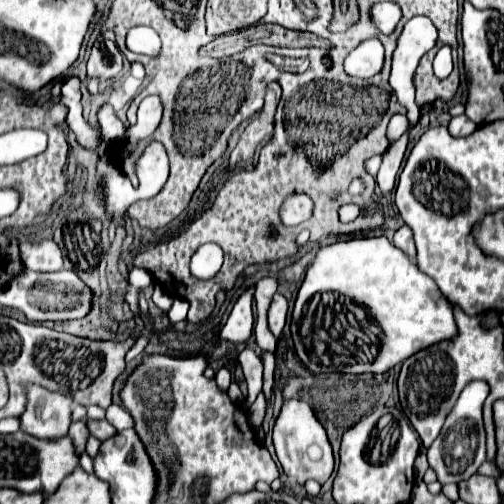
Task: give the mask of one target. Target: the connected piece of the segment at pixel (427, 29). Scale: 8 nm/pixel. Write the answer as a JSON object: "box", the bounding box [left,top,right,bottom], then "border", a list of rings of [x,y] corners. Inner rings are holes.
{"box":[390,16,438,130],"border":[[[414,16],[406,22],[400,38],[398,48],[394,50],[392,58],[392,74],[390,74],[390,86],[394,94],[400,98],[402,104],[408,108],[408,122],[410,130],[418,124],[420,108],[414,102],[414,74],[418,68],[420,58],[436,46],[438,30],[426,16]]]}

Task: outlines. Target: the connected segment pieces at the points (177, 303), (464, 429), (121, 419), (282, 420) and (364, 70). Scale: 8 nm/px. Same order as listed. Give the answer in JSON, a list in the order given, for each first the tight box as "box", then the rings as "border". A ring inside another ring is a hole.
[{"box":[168,297,189,326],"border":[[[176,297],[172,308],[168,312],[170,326],[175,326],[178,322],[183,321],[187,317],[189,304],[186,300]]]},{"box":[428,380,488,484],"border":[[[480,380],[470,382],[462,390],[450,416],[446,418],[442,434],[428,448],[430,468],[436,472],[440,484],[464,482],[466,478],[470,478],[470,474],[476,474],[478,466],[486,460],[486,434],[484,434],[484,424],[482,424],[482,404],[486,396],[488,396],[486,382],[480,382]]]},{"box":[106,404,134,430],"border":[[[112,404],[108,410],[106,410],[106,420],[116,428],[116,430],[126,430],[126,428],[134,428],[134,418],[130,418],[130,414],[118,406],[118,404]]]},{"box":[274,400,334,484],"border":[[[286,400],[274,426],[274,448],[286,476],[296,478],[298,484],[316,480],[324,484],[334,472],[334,452],[324,426],[318,422],[314,410],[304,400]]]},{"box":[346,38,384,79],"border":[[[377,38],[364,40],[346,58],[346,74],[356,78],[368,79],[378,74],[384,64],[384,47]]]}]

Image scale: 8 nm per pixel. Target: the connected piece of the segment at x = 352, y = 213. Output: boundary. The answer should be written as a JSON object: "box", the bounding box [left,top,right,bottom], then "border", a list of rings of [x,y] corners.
{"box":[338,204,360,222],"border":[[[344,204],[340,210],[338,210],[338,216],[342,222],[352,222],[356,220],[360,214],[360,208],[356,204]]]}

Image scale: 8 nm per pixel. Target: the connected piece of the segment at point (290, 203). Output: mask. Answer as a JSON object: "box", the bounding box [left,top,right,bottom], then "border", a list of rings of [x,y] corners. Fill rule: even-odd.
{"box":[280,194,312,226],"border":[[[294,194],[284,200],[280,208],[280,218],[286,226],[298,226],[312,214],[312,200],[306,194]]]}

